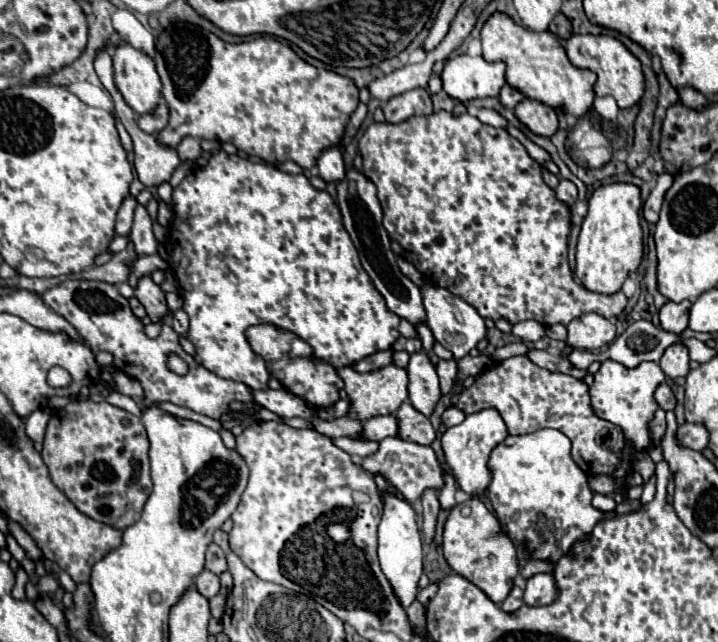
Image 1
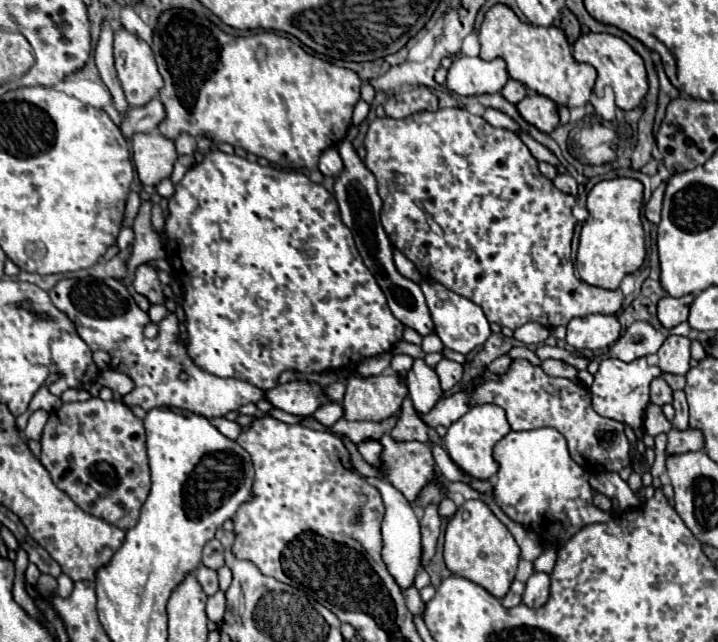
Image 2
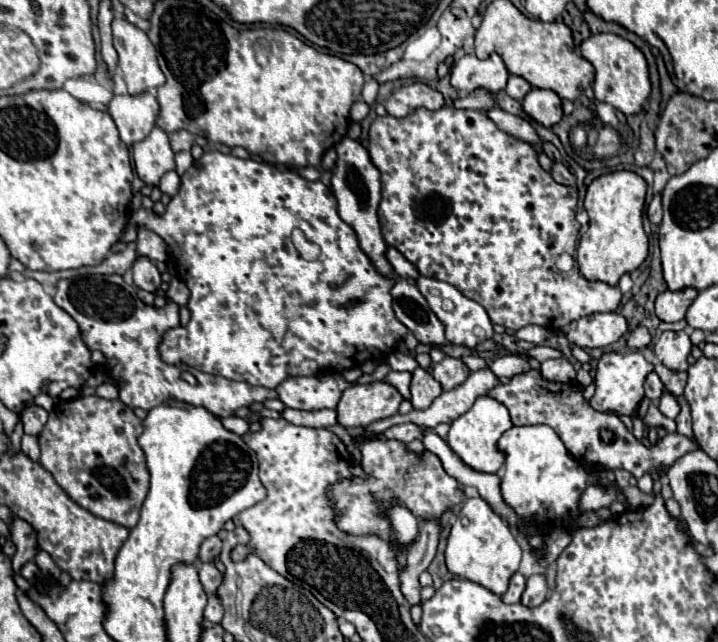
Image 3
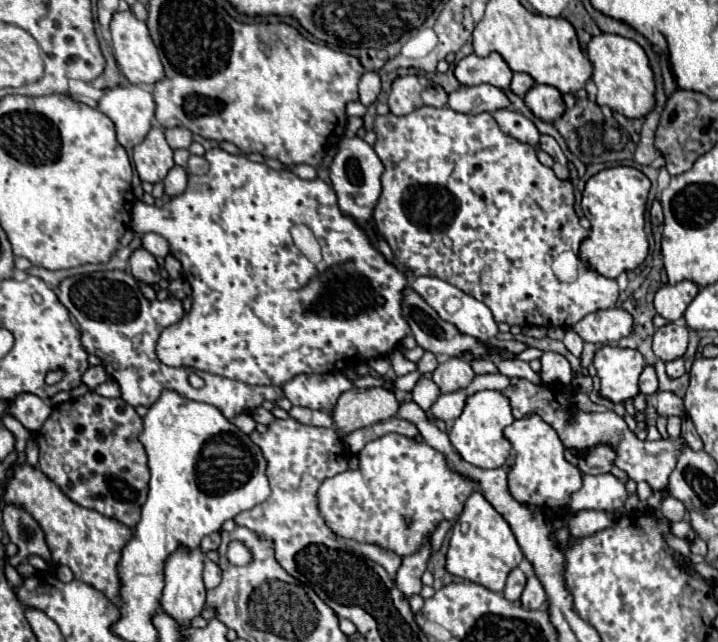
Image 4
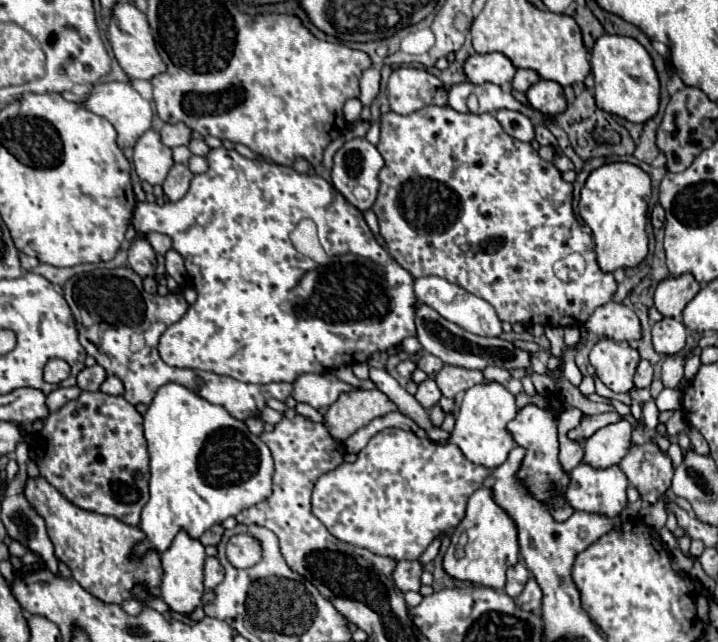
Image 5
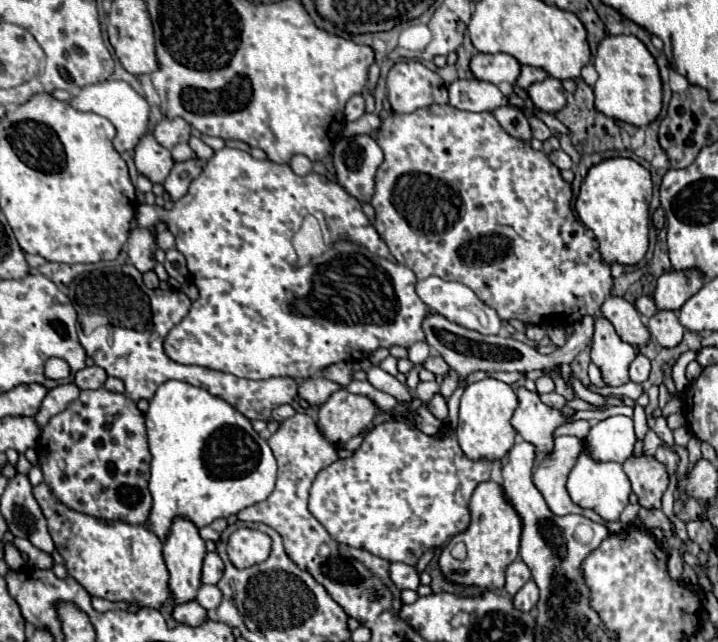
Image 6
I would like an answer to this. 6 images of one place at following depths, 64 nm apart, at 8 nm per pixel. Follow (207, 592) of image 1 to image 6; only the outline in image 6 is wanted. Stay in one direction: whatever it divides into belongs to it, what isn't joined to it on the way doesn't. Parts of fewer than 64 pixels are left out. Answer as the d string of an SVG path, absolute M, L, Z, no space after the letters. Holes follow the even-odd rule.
M208 552L204 556L204 566L202 566L202 582L204 584L218 584L220 576L224 572L224 562L218 556L218 552Z

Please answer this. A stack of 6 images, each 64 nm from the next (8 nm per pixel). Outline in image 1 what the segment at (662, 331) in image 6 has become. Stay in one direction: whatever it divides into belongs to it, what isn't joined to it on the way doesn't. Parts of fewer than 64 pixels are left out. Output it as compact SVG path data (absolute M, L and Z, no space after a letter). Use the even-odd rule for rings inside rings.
M676 342L666 348L666 352L660 358L660 368L668 378L678 378L686 376L690 370L690 358L688 358L688 348L682 342Z

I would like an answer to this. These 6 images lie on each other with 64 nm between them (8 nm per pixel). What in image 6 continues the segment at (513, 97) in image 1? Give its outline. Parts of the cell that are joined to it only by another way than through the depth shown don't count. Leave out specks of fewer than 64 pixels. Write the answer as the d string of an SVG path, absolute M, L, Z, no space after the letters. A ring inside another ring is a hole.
M522 66L522 72L520 72L520 78L516 80L516 84L520 88L528 88L530 84L534 82L542 82L548 78L548 72L544 72L542 68L536 68L536 66Z

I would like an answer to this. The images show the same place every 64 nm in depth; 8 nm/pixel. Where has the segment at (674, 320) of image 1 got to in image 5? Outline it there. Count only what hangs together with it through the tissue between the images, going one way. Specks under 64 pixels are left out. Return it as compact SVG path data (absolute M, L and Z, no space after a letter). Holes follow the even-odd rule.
M692 274L664 278L654 294L654 306L662 316L680 316L684 306L698 294L700 284Z

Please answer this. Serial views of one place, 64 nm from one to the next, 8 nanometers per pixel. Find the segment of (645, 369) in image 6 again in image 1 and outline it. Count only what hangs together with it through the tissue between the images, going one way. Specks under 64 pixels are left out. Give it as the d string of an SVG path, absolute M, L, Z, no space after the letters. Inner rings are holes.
M662 382L656 388L654 398L656 398L656 402L658 402L658 406L662 410L674 410L674 406L676 406L676 398L674 398L674 394L672 394L672 390L670 390L670 386L666 382Z

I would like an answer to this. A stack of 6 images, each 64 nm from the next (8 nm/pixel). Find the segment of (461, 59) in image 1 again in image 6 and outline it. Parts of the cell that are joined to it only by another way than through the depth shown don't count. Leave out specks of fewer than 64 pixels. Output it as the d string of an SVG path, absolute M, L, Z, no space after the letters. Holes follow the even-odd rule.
M504 52L498 54L476 54L470 62L470 70L478 80L486 80L492 84L508 82L514 84L520 76L520 62Z

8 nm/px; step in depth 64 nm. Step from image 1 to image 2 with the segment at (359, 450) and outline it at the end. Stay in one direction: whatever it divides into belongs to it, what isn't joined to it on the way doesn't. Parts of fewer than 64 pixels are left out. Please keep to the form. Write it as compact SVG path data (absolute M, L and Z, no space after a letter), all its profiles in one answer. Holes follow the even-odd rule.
M366 440L366 442L362 442L362 444L358 446L358 450L360 450L360 454L364 456L364 460L366 460L370 466L378 468L378 470L384 474L384 470L382 470L382 460L380 460L382 444L380 444L378 440Z

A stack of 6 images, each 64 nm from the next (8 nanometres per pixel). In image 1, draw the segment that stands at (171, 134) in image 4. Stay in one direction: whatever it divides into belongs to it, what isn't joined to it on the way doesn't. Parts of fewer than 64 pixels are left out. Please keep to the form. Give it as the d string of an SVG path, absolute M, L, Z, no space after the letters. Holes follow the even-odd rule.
M186 136L182 138L182 142L178 144L178 156L180 160L196 160L200 156L200 140L198 138L192 138L192 136Z

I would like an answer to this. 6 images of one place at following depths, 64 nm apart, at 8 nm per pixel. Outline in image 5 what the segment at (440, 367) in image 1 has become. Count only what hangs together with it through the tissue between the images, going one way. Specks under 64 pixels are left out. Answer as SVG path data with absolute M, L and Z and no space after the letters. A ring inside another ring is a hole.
M448 364L436 374L436 384L446 398L456 398L458 394L466 392L468 388L472 388L474 384L480 384L480 382L484 382L482 372L478 372L478 370L468 372L466 368L452 368Z

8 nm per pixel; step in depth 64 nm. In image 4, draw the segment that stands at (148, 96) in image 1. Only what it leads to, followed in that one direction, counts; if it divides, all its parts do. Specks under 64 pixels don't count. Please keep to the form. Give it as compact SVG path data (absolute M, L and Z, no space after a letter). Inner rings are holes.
M120 10L112 16L110 34L112 34L112 48L114 48L118 68L128 78L128 82L132 82L132 84L156 84L156 80L164 78L164 66L162 66L158 50L150 38L148 26L144 20L138 20L132 10Z

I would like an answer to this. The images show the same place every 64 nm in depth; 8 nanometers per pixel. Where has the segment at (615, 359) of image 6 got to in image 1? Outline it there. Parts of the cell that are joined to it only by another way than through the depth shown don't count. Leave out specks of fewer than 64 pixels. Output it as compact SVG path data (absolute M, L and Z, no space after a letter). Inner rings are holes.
M604 360L600 370L594 374L594 384L590 386L592 408L596 416L618 424L624 430L626 438L632 440L632 446L636 450L644 450L650 444L648 422L652 420L658 406L654 400L654 390L656 384L660 384L664 378L666 374L656 362L640 362L636 368L626 368L620 362Z

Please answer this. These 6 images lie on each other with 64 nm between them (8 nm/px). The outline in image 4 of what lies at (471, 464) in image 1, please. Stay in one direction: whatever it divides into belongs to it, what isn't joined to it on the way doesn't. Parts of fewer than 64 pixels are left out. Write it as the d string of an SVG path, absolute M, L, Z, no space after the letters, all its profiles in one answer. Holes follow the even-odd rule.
M480 390L466 398L462 414L456 418L452 430L450 430L450 442L458 450L458 454L478 466L478 468L500 468L506 464L510 456L510 442L504 438L504 428L512 424L512 408L510 400L500 390Z

